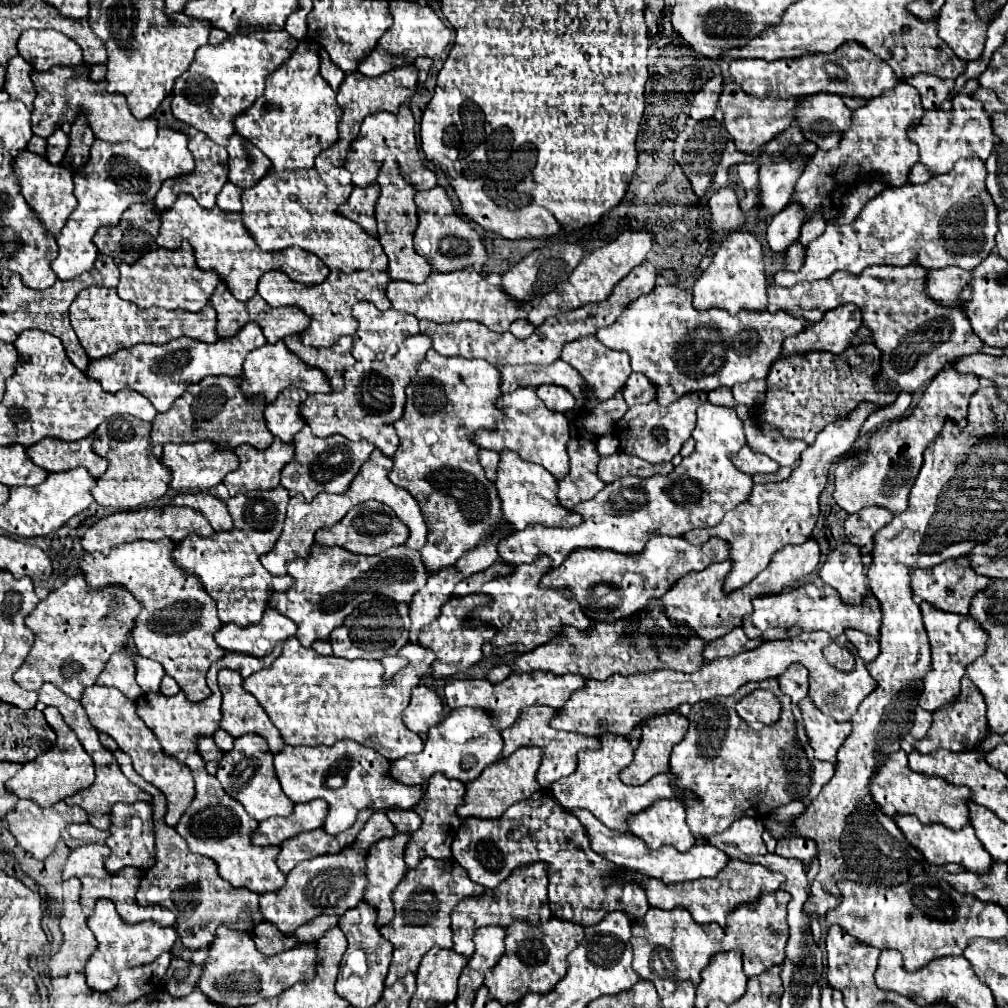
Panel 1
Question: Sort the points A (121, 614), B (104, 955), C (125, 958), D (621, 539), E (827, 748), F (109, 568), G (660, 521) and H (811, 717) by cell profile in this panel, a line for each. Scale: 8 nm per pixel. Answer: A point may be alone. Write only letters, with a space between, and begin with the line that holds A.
A
B C
D G
E H
F

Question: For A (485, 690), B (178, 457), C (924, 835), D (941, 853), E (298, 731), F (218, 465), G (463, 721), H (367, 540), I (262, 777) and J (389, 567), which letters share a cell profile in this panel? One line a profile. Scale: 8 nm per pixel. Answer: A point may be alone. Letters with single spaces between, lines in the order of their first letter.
A
B F
C D
E
G
H
I
J

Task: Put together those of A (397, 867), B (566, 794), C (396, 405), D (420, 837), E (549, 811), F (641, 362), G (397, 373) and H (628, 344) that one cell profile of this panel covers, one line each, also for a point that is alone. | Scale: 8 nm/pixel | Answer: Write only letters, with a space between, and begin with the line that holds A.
A
B
C G
D
E
F H

